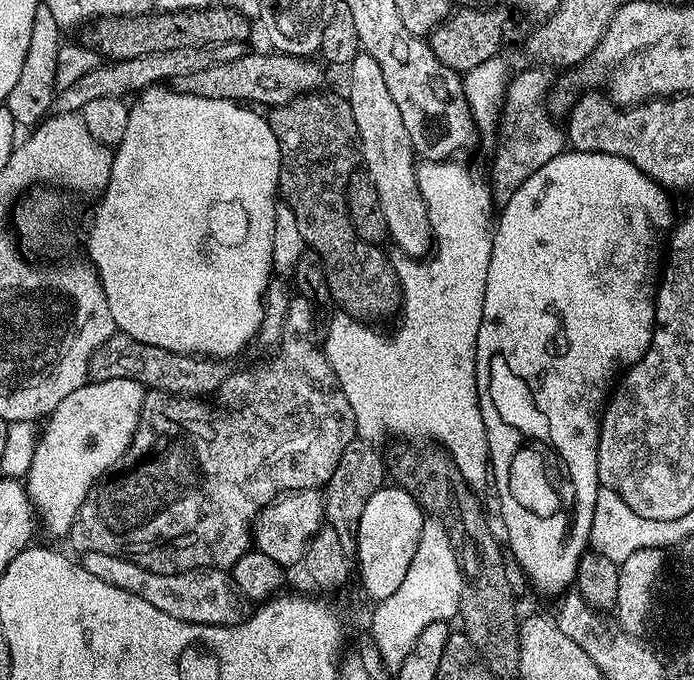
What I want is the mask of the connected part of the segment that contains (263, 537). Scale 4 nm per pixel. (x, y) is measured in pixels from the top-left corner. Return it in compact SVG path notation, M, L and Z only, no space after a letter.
M315 488L293 490L267 504L257 515L254 521L255 551L266 554L266 558L274 558L274 562L281 566L299 565L312 537L325 524L323 495Z

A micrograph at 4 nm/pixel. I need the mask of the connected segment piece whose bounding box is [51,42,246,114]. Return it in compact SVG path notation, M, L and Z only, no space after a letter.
M226 42L222 46L213 48L191 48L190 50L161 50L159 54L141 54L138 58L126 58L111 62L100 62L96 69L71 83L65 89L55 93L51 111L83 113L86 102L94 102L94 98L121 98L139 94L146 88L163 85L165 82L174 82L186 74L194 74L198 70L206 70L222 62L234 62L234 58L246 55L244 44Z

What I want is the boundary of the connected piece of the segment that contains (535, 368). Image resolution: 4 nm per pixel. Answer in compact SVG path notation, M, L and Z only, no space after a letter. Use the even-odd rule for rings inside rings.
M565 150L550 158L550 162L542 166L542 170L530 174L530 178L526 178L526 182L522 182L522 186L514 190L514 198L510 198L510 202L499 209L498 219L494 224L490 270L486 274L486 298L482 302L482 326L478 326L476 343L476 395L480 397L480 413L488 435L490 476L500 495L498 516L504 521L508 535L507 551L513 561L516 559L520 563L521 570L532 579L533 584L544 592L563 593L563 588L575 581L580 557L589 547L588 535L592 529L594 502L602 487L598 478L596 453L600 437L600 417L613 387L616 367L619 364L637 364L652 348L658 287L657 277L652 277L652 271L656 268L656 224L665 230L671 229L674 224L672 204L668 201L667 194L669 195L651 176L647 176L626 158L601 152Z

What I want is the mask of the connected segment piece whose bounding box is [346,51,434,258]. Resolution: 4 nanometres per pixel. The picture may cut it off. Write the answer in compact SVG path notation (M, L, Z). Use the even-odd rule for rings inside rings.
M360 51L352 60L350 71L352 77L348 80L346 99L354 114L362 168L372 179L372 185L378 194L378 202L386 218L388 236L400 247L399 251L403 255L427 257L434 244L432 225L428 222L424 201L420 199L416 185L418 160L406 134L402 114L398 114L398 106L394 106L394 98L390 98L390 90L386 90L386 78L382 78L382 70L378 70L378 62L370 58L370 54Z

